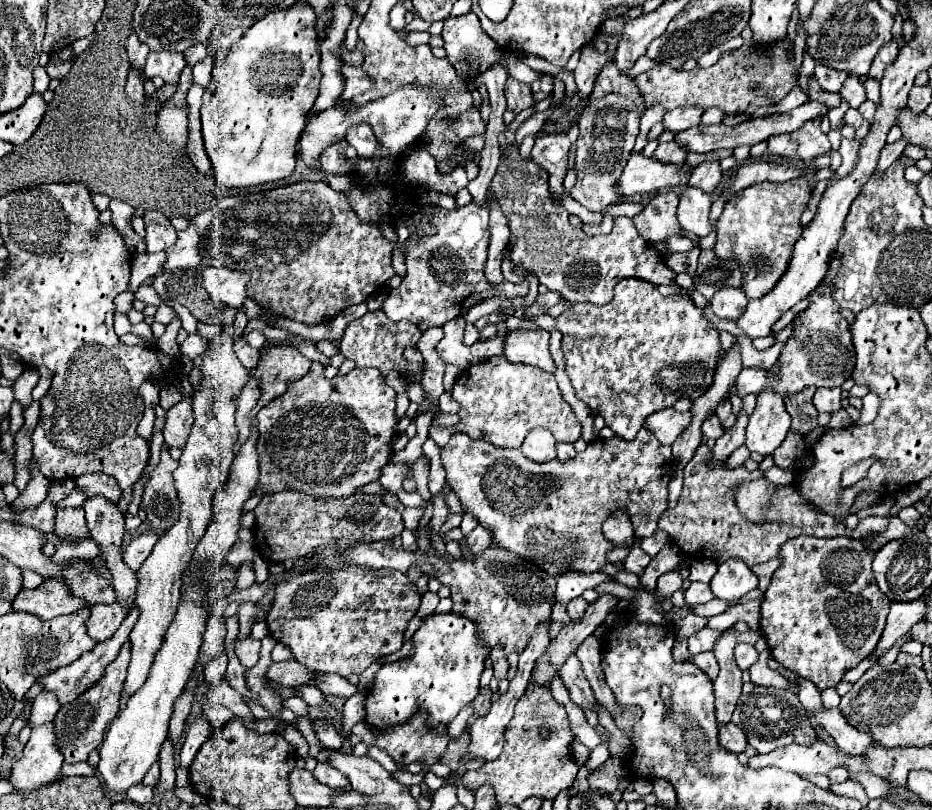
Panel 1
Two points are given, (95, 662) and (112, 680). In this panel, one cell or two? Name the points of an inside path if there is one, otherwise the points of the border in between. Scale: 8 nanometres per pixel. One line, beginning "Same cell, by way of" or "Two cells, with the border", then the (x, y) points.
Two cells, with the border (61, 705), (72, 703), (72, 700), (88, 691), (88, 688), (91, 688), (104, 675), (107, 665), (116, 659), (122, 644), (129, 639)

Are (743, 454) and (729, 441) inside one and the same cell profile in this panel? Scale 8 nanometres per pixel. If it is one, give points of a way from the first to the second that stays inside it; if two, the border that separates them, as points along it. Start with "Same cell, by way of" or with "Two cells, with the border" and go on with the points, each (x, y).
Two cells, with the border (724, 462), (728, 459), (728, 456), (732, 455), (732, 452), (735, 452), (737, 449), (740, 449), (743, 445), (745, 445)

